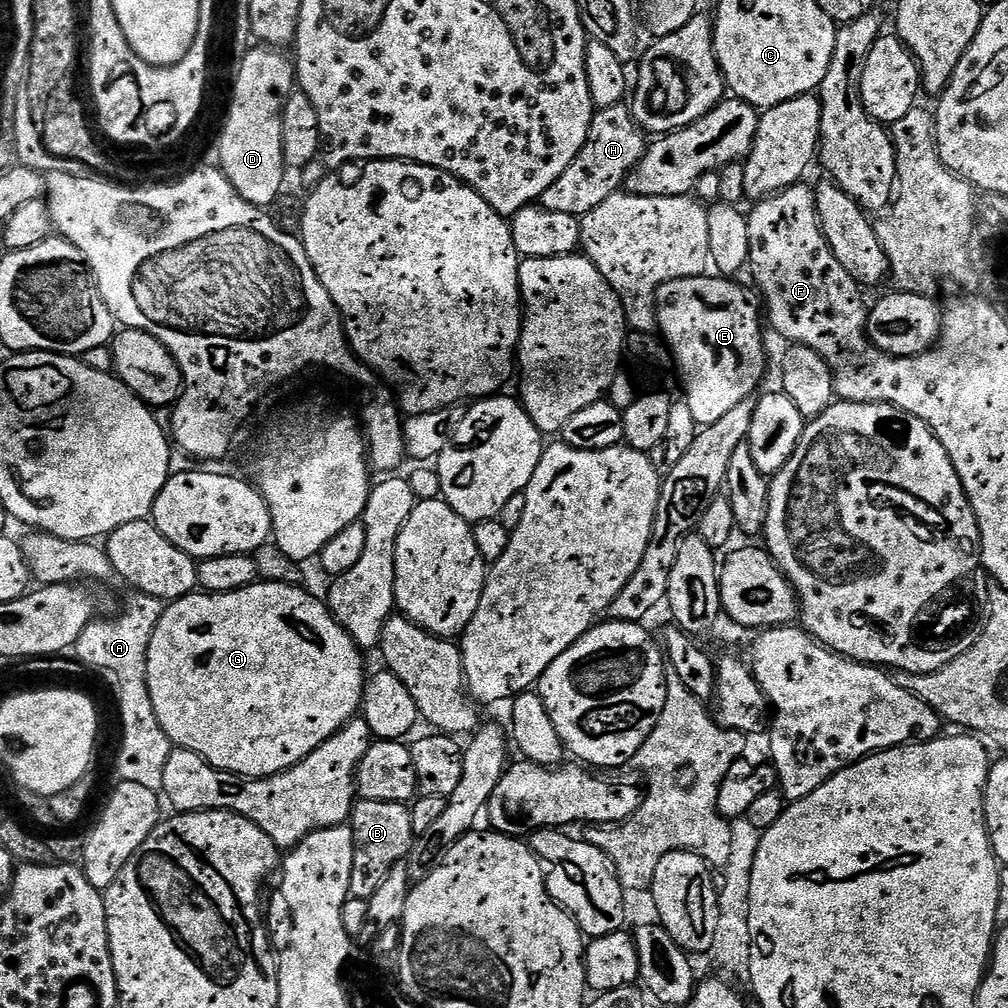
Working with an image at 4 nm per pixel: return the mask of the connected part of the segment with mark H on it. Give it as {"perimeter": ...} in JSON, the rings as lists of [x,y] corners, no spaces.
{"perimeter":[[[627,103],[601,108],[593,115],[590,130],[578,158],[566,166],[562,178],[540,195],[539,207],[558,210],[558,214],[570,214],[581,218],[594,210],[615,192],[625,187],[628,176],[638,166],[646,151],[646,133],[636,122]]]}

